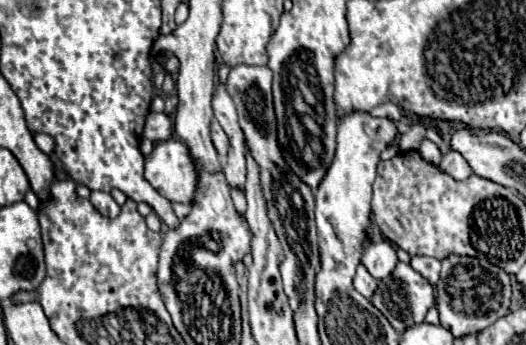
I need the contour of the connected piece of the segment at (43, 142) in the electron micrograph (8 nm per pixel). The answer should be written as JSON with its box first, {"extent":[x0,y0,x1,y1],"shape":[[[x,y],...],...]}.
{"extent":[34,133,54,155],"shape":[[[46,133],[35,134],[34,141],[38,148],[45,154],[49,155],[54,151],[54,141],[52,141],[50,135],[46,135]]]}

